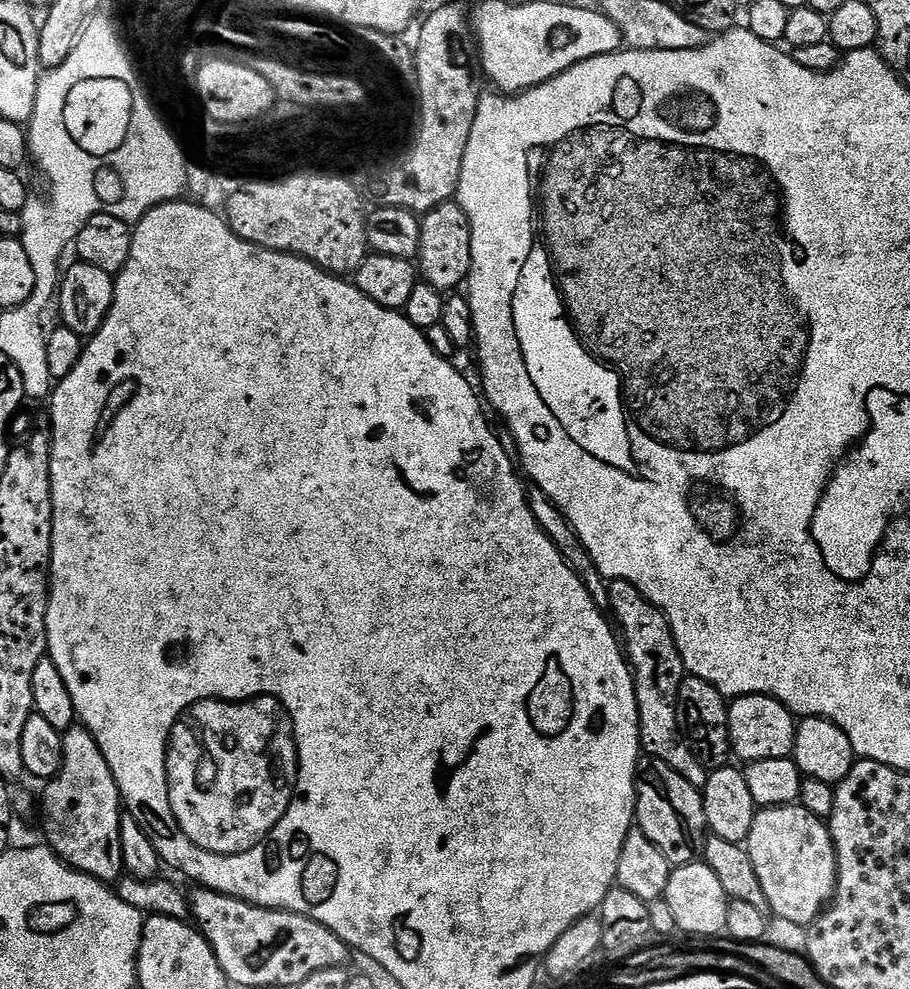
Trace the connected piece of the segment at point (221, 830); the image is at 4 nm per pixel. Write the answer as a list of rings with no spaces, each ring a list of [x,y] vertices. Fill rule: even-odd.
[[[248,692],[248,696],[196,696],[196,700],[188,700],[188,704],[172,716],[168,732],[164,732],[164,796],[168,796],[168,812],[172,812],[176,828],[184,832],[184,840],[188,840],[192,848],[200,848],[200,852],[208,852],[208,856],[220,856],[220,860],[248,856],[248,852],[264,848],[264,844],[276,836],[276,828],[288,820],[288,812],[292,812],[292,808],[296,808],[296,800],[300,800],[300,772],[304,772],[304,760],[300,760],[300,728],[296,728],[296,716],[292,716],[292,708],[284,704],[284,696],[280,696],[280,692]]]

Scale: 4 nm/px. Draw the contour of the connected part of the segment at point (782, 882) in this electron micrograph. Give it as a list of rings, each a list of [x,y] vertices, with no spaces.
[[[799,803],[762,808],[757,811],[754,826],[750,826],[746,847],[773,917],[781,916],[788,924],[807,926],[827,908],[828,901],[836,892],[836,851],[825,821],[814,818],[814,814],[801,808]]]

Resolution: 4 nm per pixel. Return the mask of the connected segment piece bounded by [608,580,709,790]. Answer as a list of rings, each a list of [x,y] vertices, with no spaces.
[[[611,581],[608,584],[608,597],[610,616],[622,637],[626,659],[636,682],[643,755],[666,762],[666,766],[670,766],[670,770],[675,770],[677,774],[682,774],[682,778],[686,778],[690,786],[702,790],[708,781],[709,769],[704,768],[702,762],[698,762],[694,750],[690,750],[690,746],[684,741],[678,722],[678,686],[682,686],[686,673],[670,622],[664,617],[664,611],[651,604],[630,582]]]

